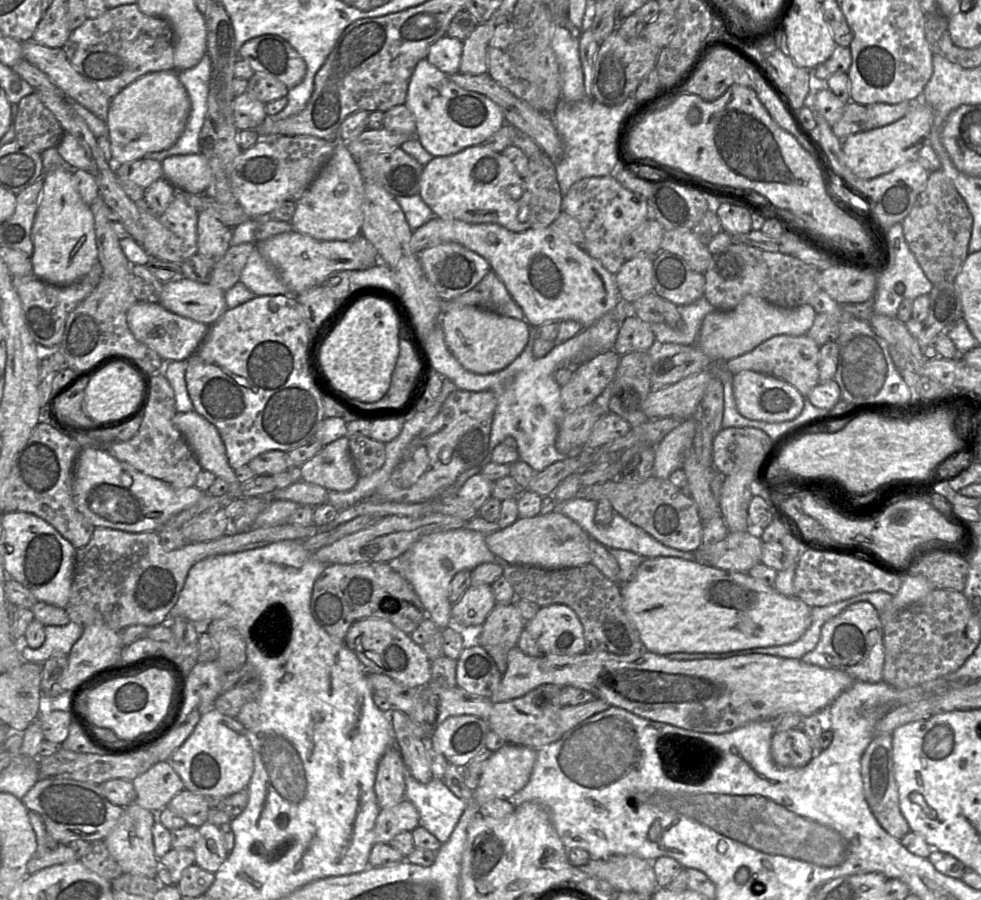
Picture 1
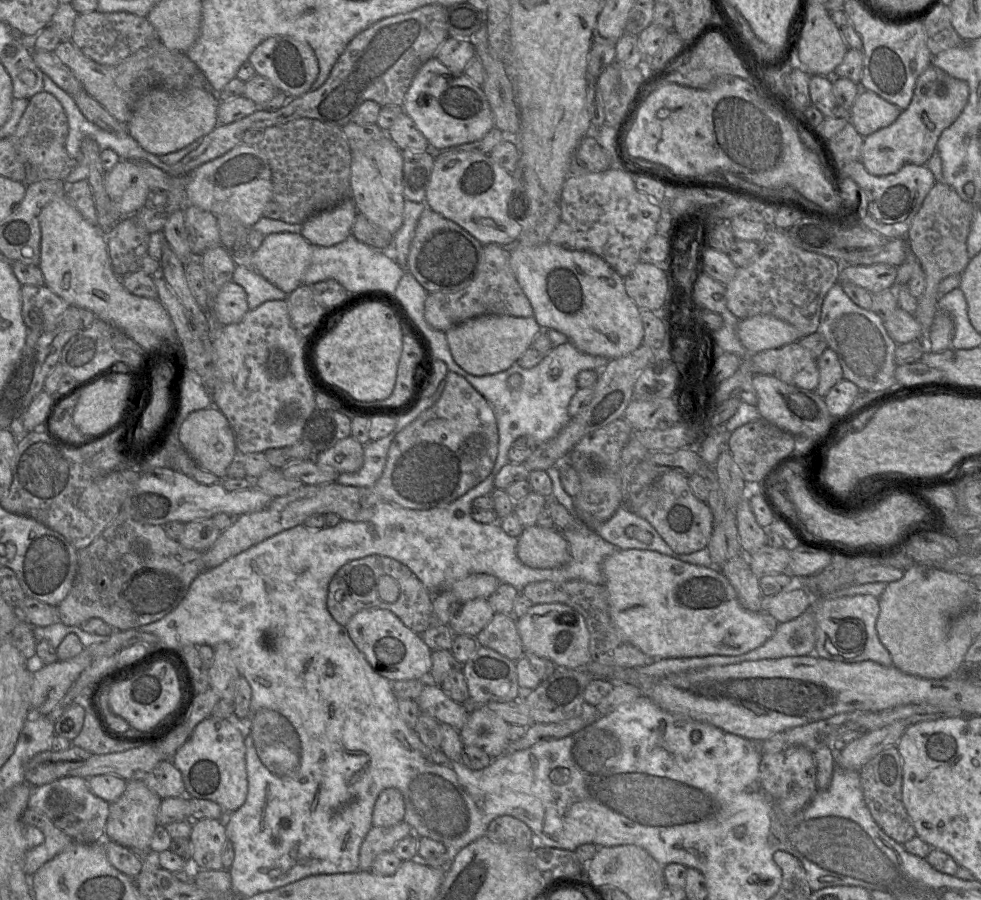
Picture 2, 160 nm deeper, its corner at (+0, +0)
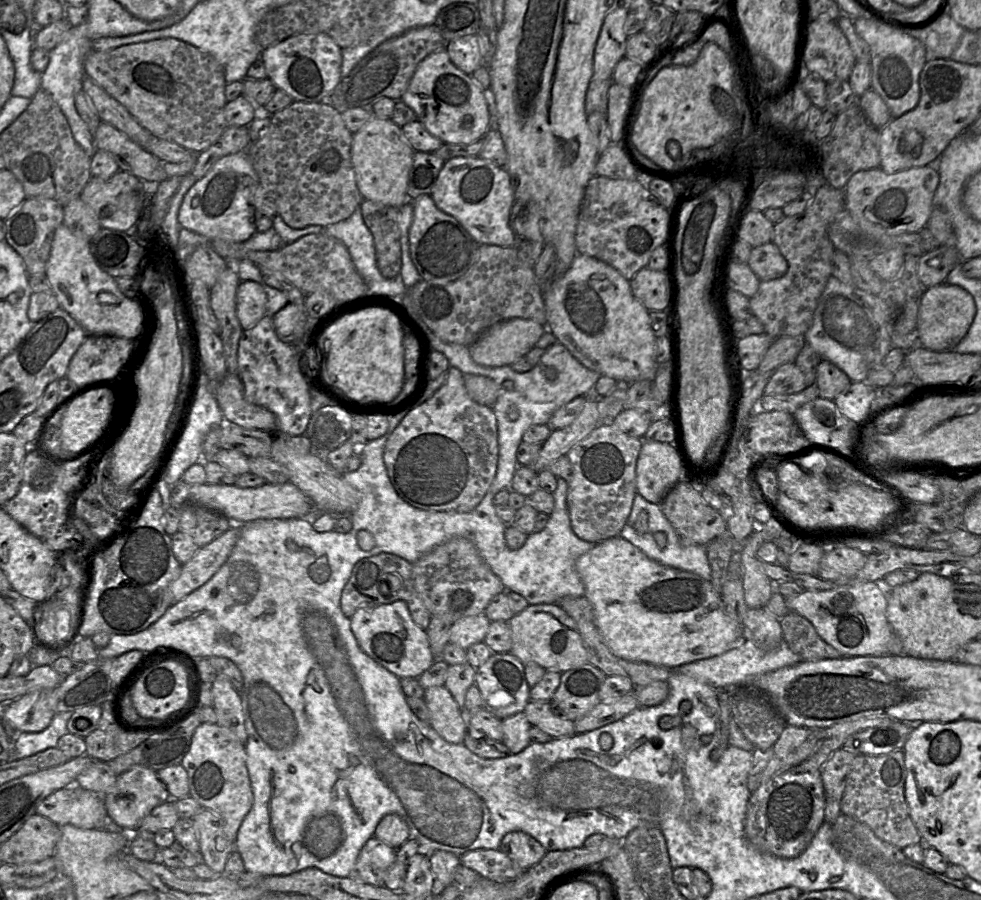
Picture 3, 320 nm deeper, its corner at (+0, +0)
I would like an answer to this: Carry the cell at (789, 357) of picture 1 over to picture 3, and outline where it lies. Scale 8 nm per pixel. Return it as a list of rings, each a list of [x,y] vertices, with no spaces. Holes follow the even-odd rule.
[[[794,362],[787,363],[770,374],[764,395],[791,395],[806,387],[805,376],[801,370]]]

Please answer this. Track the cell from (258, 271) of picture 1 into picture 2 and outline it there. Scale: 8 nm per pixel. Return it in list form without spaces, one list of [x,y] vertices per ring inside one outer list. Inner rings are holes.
[[[271,233],[254,251],[254,270],[290,294],[303,284],[303,275],[311,262],[312,247],[300,233]]]

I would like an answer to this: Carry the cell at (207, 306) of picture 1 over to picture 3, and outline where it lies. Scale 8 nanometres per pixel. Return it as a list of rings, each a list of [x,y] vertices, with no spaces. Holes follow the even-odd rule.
[[[241,281],[236,291],[236,314],[243,330],[254,327],[267,311],[267,294],[261,284]]]

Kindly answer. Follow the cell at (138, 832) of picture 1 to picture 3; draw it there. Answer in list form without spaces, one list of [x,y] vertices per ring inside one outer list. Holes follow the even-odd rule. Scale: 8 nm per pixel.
[[[135,765],[117,776],[114,785],[103,795],[103,801],[109,818],[125,831],[136,831],[141,821],[157,806],[171,799],[164,783],[158,778],[157,772]]]

